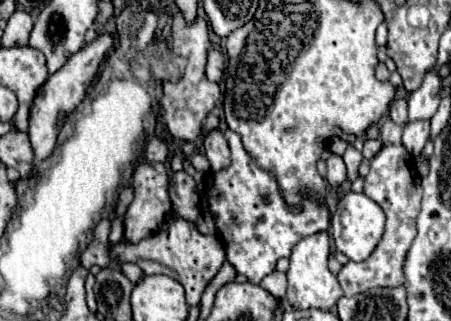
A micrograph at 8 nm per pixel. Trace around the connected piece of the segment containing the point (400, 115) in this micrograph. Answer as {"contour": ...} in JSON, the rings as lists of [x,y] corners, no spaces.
{"contour":[[[396,98],[392,102],[392,106],[390,106],[390,118],[400,126],[406,124],[406,108],[408,108],[408,100],[406,98]]]}

